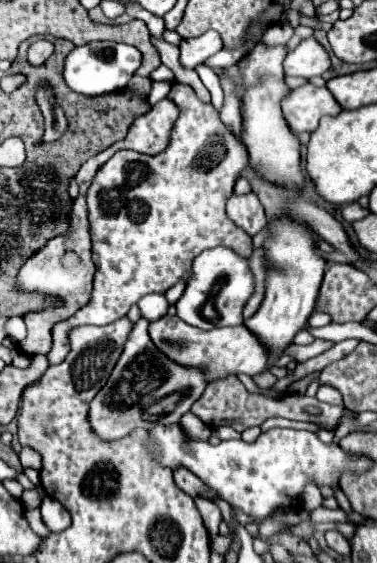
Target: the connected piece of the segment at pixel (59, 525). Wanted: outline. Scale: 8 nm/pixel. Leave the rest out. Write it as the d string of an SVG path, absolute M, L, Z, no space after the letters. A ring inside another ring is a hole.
M46 497L42 501L42 519L52 533L64 531L70 525L70 513L66 511L66 507L60 501L56 501L52 497Z

